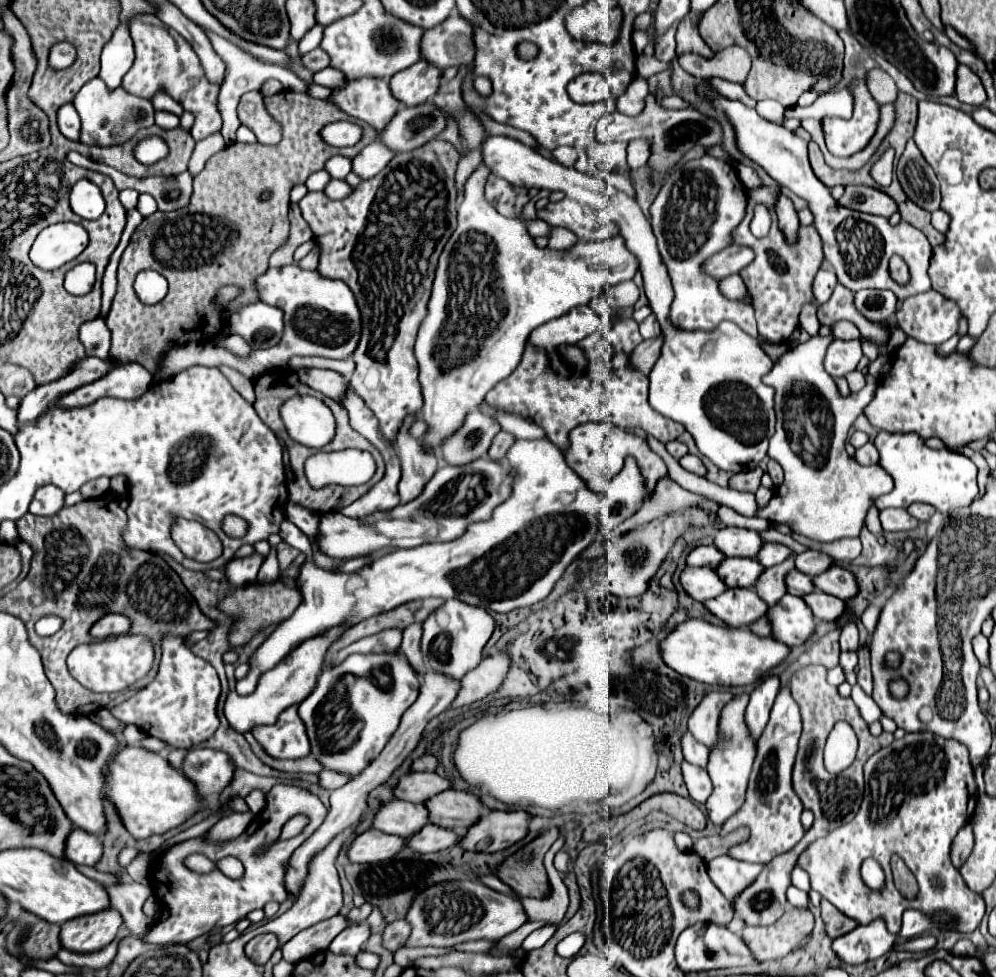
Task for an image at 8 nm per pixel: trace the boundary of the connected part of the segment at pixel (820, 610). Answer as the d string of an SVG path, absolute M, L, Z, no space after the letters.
M818 590L818 592L804 596L804 600L808 600L808 606L812 608L816 620L836 622L842 614L846 614L846 602L832 594L824 594Z

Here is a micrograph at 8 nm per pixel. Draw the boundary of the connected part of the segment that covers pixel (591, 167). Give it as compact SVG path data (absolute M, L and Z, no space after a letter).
M596 128L592 132L592 142L582 148L579 158L574 167L590 176L605 175L613 172L615 169L620 172L628 172L627 165L627 145L624 140L610 140L610 142L600 142L596 138Z

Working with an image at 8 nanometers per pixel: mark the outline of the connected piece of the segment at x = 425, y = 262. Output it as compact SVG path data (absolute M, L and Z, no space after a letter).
M432 140L432 142L426 142L426 146L420 146L412 152L402 152L398 154L396 158L392 158L392 162L380 172L376 174L374 178L370 180L364 180L356 186L356 190L344 198L344 200L330 200L324 192L308 192L298 204L302 208L302 216L304 220L308 222L308 226L312 228L314 232L314 240L318 242L320 246L320 266L318 266L318 272L328 276L328 278L340 278L344 282L348 282L348 286L352 288L352 292L356 294L356 300L358 300L358 306L360 306L360 312L364 314L364 334L360 338L360 346L356 348L356 354L352 356L354 362L356 362L356 372L350 376L350 384L352 388L358 392L358 396L366 402L368 410L374 412L374 416L378 418L380 422L380 430L384 434L384 438L388 442L394 442L396 440L396 434L404 422L404 418L408 416L416 416L420 414L420 406L422 406L422 394L420 394L420 384L418 384L418 366L416 366L416 358L412 354L412 346L416 342L416 334L418 334L418 328L422 324L422 320L426 318L428 314L428 300L430 300L430 292L432 292L432 282L434 282L434 274L436 274L436 266L438 266L438 258L448 242L448 238L452 236L452 232L456 230L456 218L458 218L458 190L456 190L456 166L458 166L458 160L460 160L460 154L458 150L450 144L450 142L444 142L444 140Z

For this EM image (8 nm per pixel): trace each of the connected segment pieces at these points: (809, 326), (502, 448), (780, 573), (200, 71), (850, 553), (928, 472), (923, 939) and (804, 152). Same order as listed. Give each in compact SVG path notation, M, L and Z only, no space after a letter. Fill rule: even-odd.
M808 304L804 306L802 314L800 314L800 328L806 330L810 336L816 336L818 330L820 330L820 322L816 318L816 306L814 304Z
M498 432L496 436L494 436L494 440L492 440L492 446L490 446L490 450L488 450L488 456L492 458L492 460L504 460L506 458L506 448L508 448L508 444L512 444L514 442L514 436L512 434L508 434L508 432Z
M788 558L788 562L782 562L780 566L772 566L764 572L764 578L760 578L760 582L756 582L756 592L760 594L760 598L774 608L780 598L786 594L786 576L788 572L792 572L796 566L792 562L792 558Z
M138 14L128 22L130 36L134 40L134 50L136 50L136 60L132 68L126 72L122 78L122 88L134 96L140 98L154 98L160 90L172 96L176 102L182 104L184 110L194 114L194 126L190 130L194 140L202 140L208 134L216 132L222 128L222 116L218 112L218 84L212 84L204 68L200 64L198 54L188 46L188 44L178 44L174 36L180 36L173 33L173 29L168 28L153 14ZM186 48L186 50L180 50Z
M791 532L790 535L801 544L806 544L808 548L812 548L812 550L820 550L820 552L830 554L836 562L850 562L850 560L858 558L860 550L862 550L860 538L844 538L844 540L836 540L836 542L830 542L830 544L822 544L822 542L808 540L805 536L794 532Z
M878 432L874 440L878 452L880 452L880 466L888 470L888 474L894 478L894 490L886 496L880 496L876 502L876 508L908 508L914 502L932 504L938 512L952 512L962 506L968 506L978 496L978 468L976 464L958 452L952 450L934 450L928 448L926 442L916 434L890 434L890 432Z
M927 934L913 938L904 943L903 950L911 952L930 951L935 948L936 944L937 939L931 934Z
M716 98L716 108L722 110L730 122L736 128L736 142L738 148L754 160L758 166L762 166L780 186L790 188L796 196L804 198L808 202L808 208L814 214L814 226L824 242L824 258L834 268L838 282L846 286L852 292L858 292L862 288L876 288L876 290L892 290L898 300L904 300L912 294L920 294L924 290L930 290L930 276L928 266L932 258L932 246L928 238L908 222L900 222L898 226L892 226L888 218L856 212L850 208L840 206L836 200L832 200L830 188L822 184L816 174L812 172L810 160L808 160L808 142L786 130L784 126L770 122L762 116L758 116L756 110L746 108L742 102L734 102L728 98ZM892 256L900 256L910 270L908 284L898 284L890 278L888 272L888 260Z

